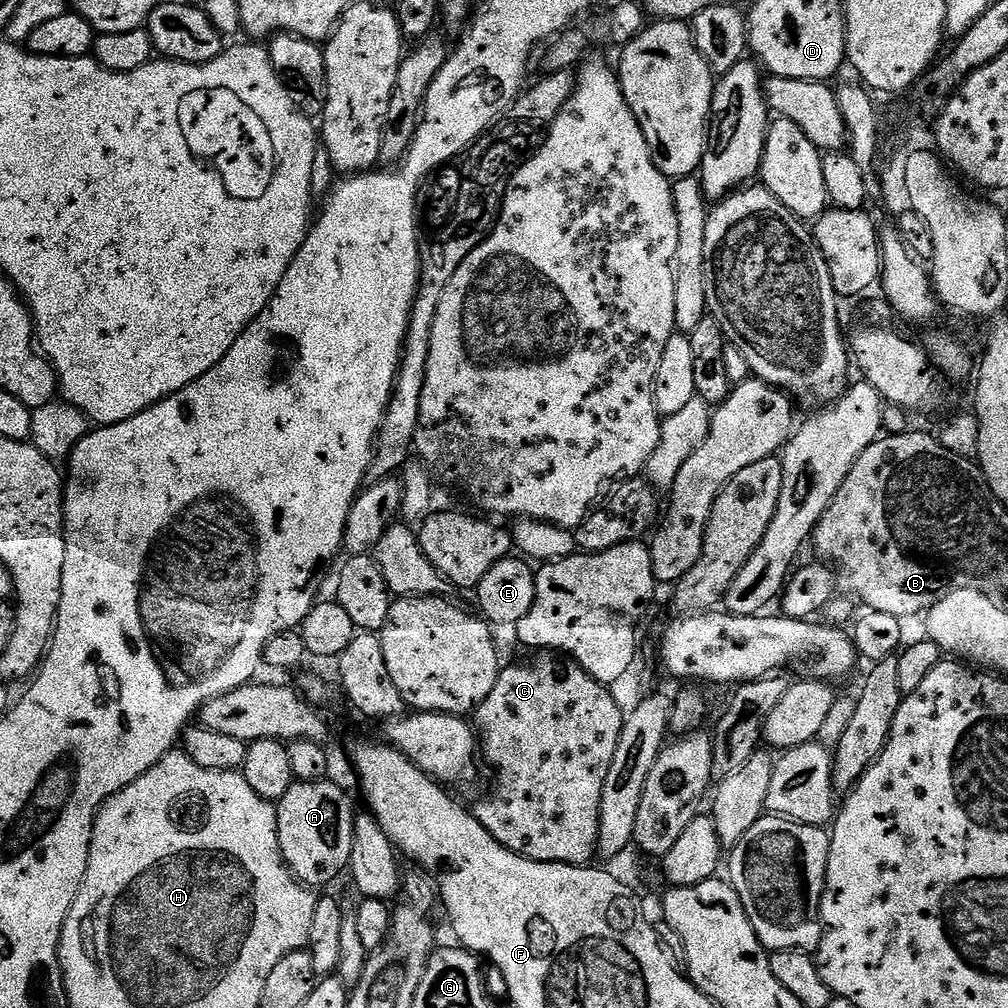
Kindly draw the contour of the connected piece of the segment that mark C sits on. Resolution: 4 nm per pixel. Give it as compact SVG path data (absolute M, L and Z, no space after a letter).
M556 654L533 656L529 664L501 667L494 690L474 713L482 756L484 752L485 758L500 768L492 793L477 802L474 814L484 829L514 854L543 864L588 866L597 855L602 786L606 786L606 774L610 774L610 762L618 750L626 712L605 685L571 659Z

